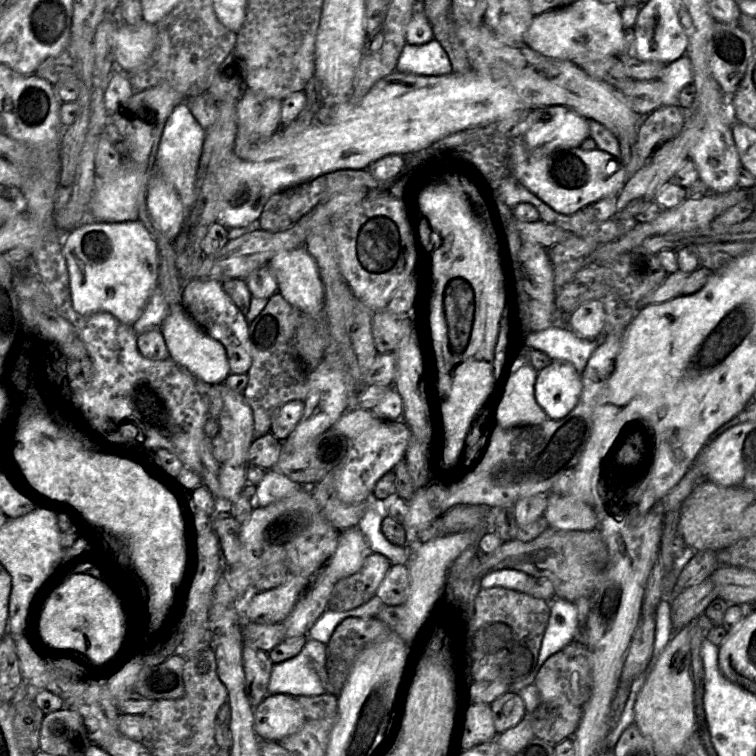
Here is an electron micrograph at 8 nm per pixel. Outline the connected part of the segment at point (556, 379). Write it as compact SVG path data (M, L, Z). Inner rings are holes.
M553 360L538 371L535 398L548 419L559 420L569 414L577 405L581 392L581 374L568 362Z

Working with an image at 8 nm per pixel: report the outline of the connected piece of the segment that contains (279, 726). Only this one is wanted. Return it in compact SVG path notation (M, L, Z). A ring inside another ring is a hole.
M268 694L254 708L254 730L261 741L280 742L296 733L307 721L296 697Z

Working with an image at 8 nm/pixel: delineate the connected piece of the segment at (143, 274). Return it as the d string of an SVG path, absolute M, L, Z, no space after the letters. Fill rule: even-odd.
M88 220L67 233L62 241L62 250L72 304L78 313L109 312L127 325L138 320L158 284L158 245L140 220L116 223Z

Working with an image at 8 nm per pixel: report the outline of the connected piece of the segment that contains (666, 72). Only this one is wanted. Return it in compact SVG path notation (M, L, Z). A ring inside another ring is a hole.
M687 54L665 64L658 79L664 83L661 106L679 105L681 89L693 83L693 69Z

